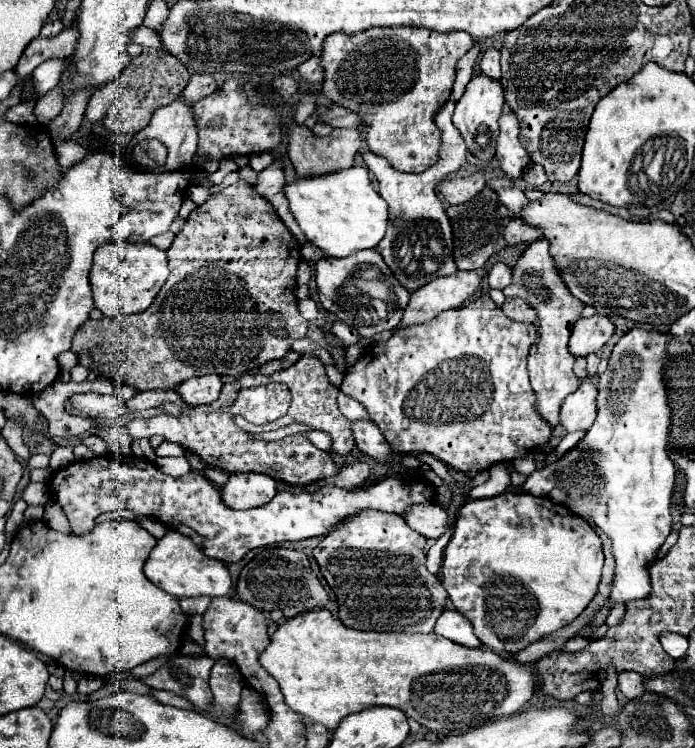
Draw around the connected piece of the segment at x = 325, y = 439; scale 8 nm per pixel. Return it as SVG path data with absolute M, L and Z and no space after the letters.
M308 430L308 432L302 432L302 436L306 436L316 448L320 448L320 450L330 450L328 446L330 446L330 436L326 436L324 432L320 432L320 430Z

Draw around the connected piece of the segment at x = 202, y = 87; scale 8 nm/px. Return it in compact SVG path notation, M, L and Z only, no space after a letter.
M194 74L194 76L190 78L190 82L188 82L188 86L184 88L182 96L184 96L184 100L188 100L190 104L194 104L194 102L198 102L198 100L204 98L204 96L214 94L216 90L218 90L218 84L216 84L214 76L210 76L210 74Z

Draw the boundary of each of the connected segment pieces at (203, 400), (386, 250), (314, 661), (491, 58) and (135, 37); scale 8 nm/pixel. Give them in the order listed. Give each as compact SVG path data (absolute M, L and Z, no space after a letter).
M208 374L208 376L196 376L178 386L178 394L186 400L190 406L202 406L210 404L220 396L222 390L222 378L218 374Z
M448 100L436 116L436 126L442 136L438 160L434 166L430 166L422 174L406 174L406 172L394 170L392 164L386 162L384 156L378 156L370 150L362 154L366 168L380 182L380 194L388 202L388 212L390 212L386 236L376 246L376 252L384 258L384 262L394 272L394 276L400 280L400 284L410 292L440 276L458 272L454 264L454 240L452 240L450 220L446 216L442 200L436 194L438 180L444 180L446 176L454 176L454 172L460 170L462 164L466 162L468 148L458 128L454 128L452 124L452 114L454 114L454 102Z
M314 609L278 626L268 648L260 656L262 668L280 682L286 704L304 718L336 730L348 714L370 706L392 706L402 710L432 732L458 732L478 728L492 720L516 714L534 694L536 672L530 666L520 666L502 658L494 650L466 648L438 636L410 632L358 632L346 628L332 612Z
M496 48L484 50L482 60L480 60L480 68L486 76L498 80L500 78L500 50L496 50Z
M138 26L138 28L134 28L134 32L130 32L130 38L132 38L134 44L160 48L160 38L158 38L156 30L150 30L150 28L146 28L146 26Z

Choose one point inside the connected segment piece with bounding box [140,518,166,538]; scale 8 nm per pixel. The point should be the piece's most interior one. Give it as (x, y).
(153, 526)

